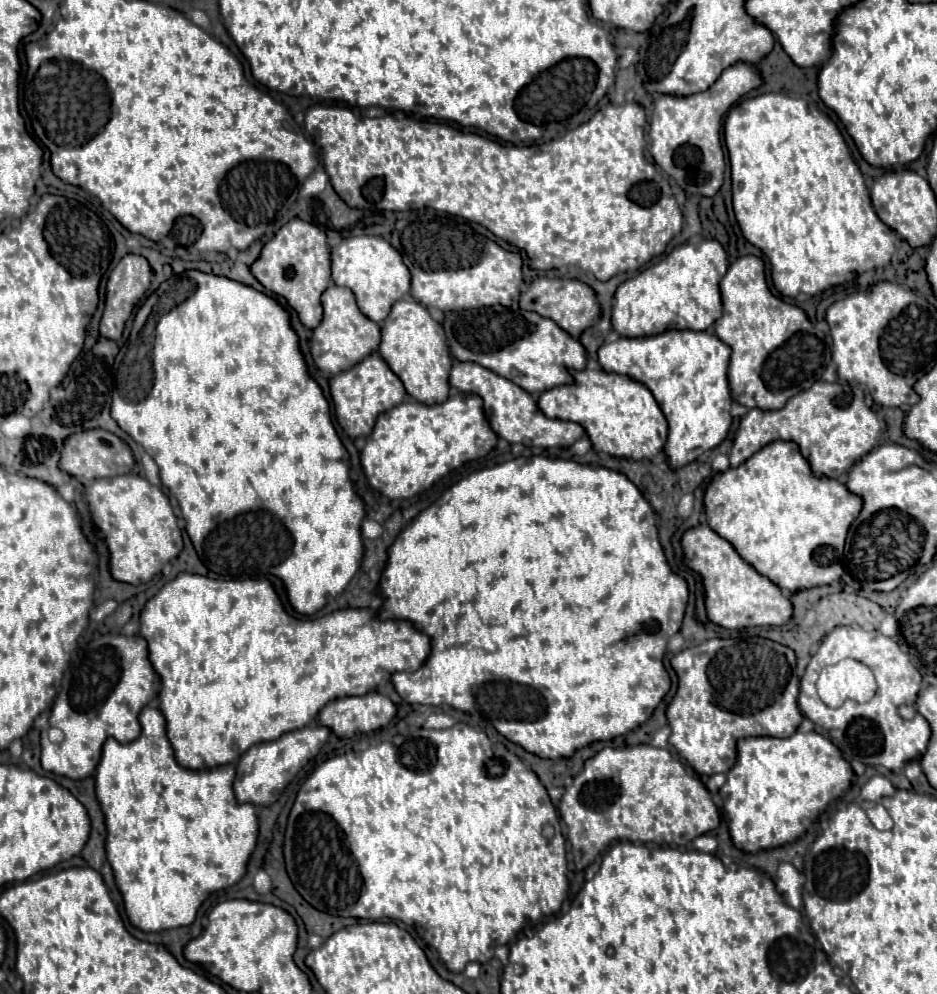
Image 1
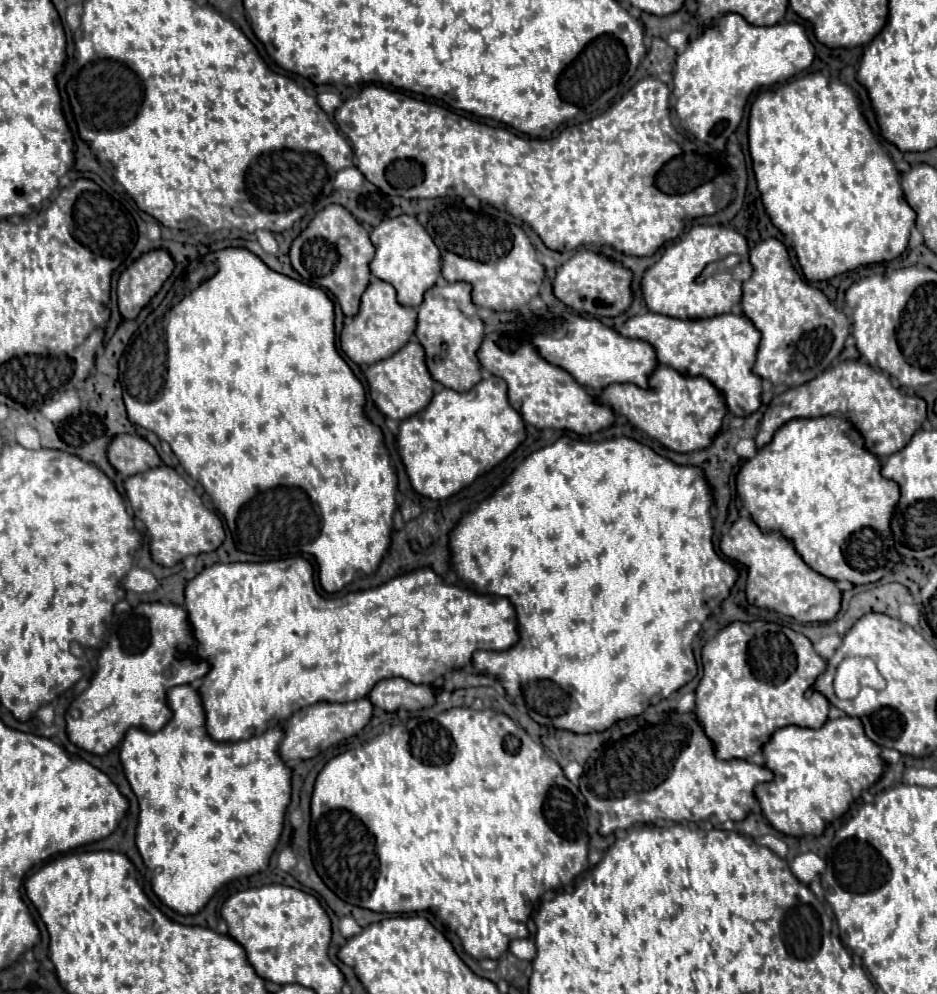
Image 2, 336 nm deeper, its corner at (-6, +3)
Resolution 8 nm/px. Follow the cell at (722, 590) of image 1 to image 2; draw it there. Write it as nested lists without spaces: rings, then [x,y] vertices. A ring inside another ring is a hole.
[[[741,517],[727,533],[723,533],[719,549],[725,557],[747,565],[747,603],[777,611],[803,623],[829,621],[837,615],[841,607],[841,591],[831,579],[807,567],[797,555],[795,547],[779,533],[761,533],[761,529],[749,517]]]

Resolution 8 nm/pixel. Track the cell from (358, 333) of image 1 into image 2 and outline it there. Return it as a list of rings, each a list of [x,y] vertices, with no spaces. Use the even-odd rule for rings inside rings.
[[[373,277],[361,295],[359,313],[341,331],[341,351],[357,365],[373,365],[381,359],[387,359],[413,337],[415,317],[415,309],[397,303],[395,289],[389,283]]]

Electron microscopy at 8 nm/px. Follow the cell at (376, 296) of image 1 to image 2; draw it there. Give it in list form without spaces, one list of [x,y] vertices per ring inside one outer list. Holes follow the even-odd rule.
[[[401,215],[395,219],[381,221],[371,231],[371,243],[375,247],[375,257],[369,263],[371,275],[393,285],[397,291],[397,301],[403,307],[419,307],[423,301],[423,293],[435,285],[437,277],[441,275],[439,269],[439,249],[431,241],[429,233],[423,225],[417,223],[415,217]]]

